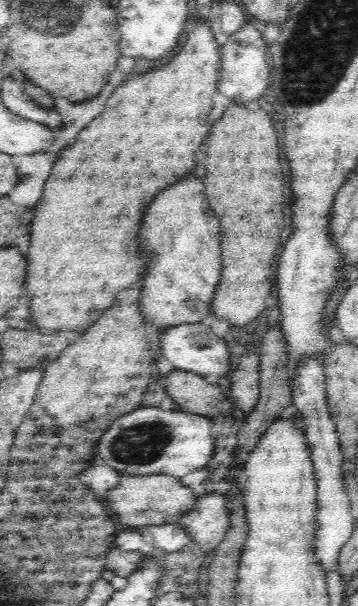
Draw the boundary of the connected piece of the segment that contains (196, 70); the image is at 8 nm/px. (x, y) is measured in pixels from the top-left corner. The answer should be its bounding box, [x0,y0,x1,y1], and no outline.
[25,18,220,332]

